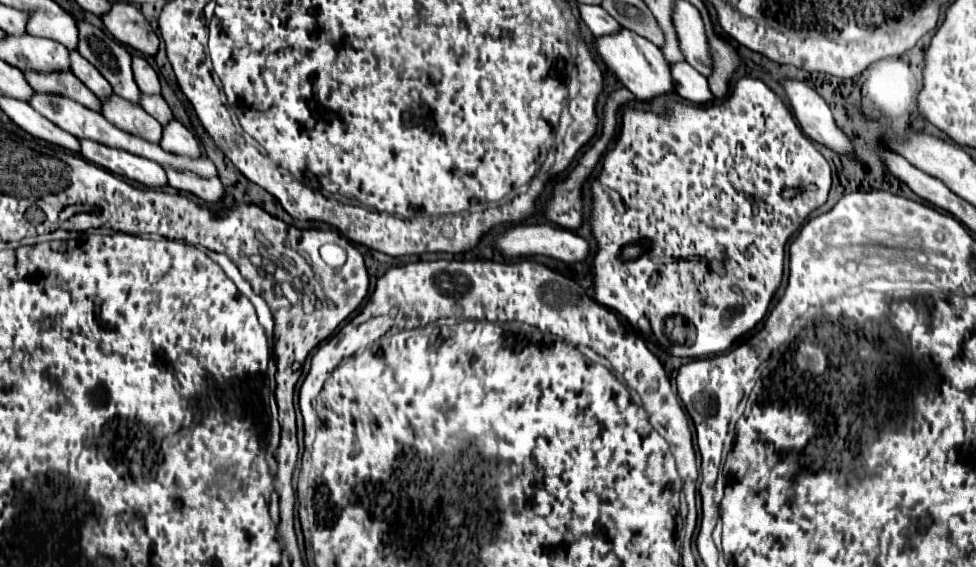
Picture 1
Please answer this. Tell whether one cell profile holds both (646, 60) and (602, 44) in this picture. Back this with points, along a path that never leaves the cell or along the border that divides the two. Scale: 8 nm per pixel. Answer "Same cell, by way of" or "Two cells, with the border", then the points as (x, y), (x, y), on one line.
Same cell, by way of (633, 61)

